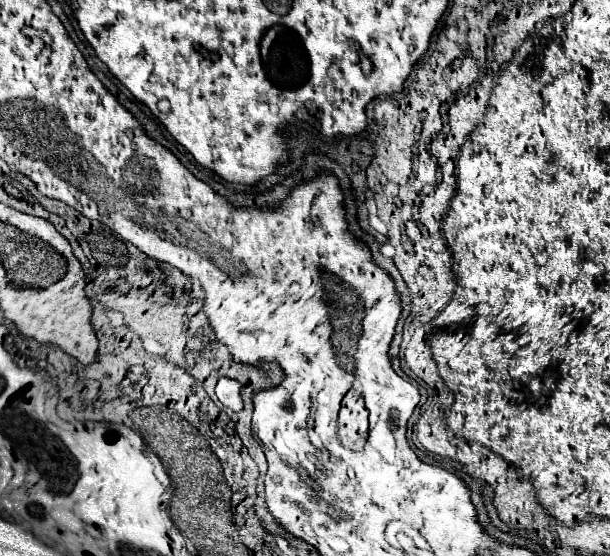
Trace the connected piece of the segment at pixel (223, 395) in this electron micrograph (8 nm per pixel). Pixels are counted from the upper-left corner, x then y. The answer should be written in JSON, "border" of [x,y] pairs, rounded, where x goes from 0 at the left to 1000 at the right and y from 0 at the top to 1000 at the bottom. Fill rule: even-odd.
{"border":[[[364,676],[357,683],[357,691],[354,691],[354,712],[357,712],[357,719],[370,734],[377,734],[384,741],[393,741],[400,734],[400,723],[397,723],[397,712],[393,712],[393,687],[387,687],[380,680]]]}

